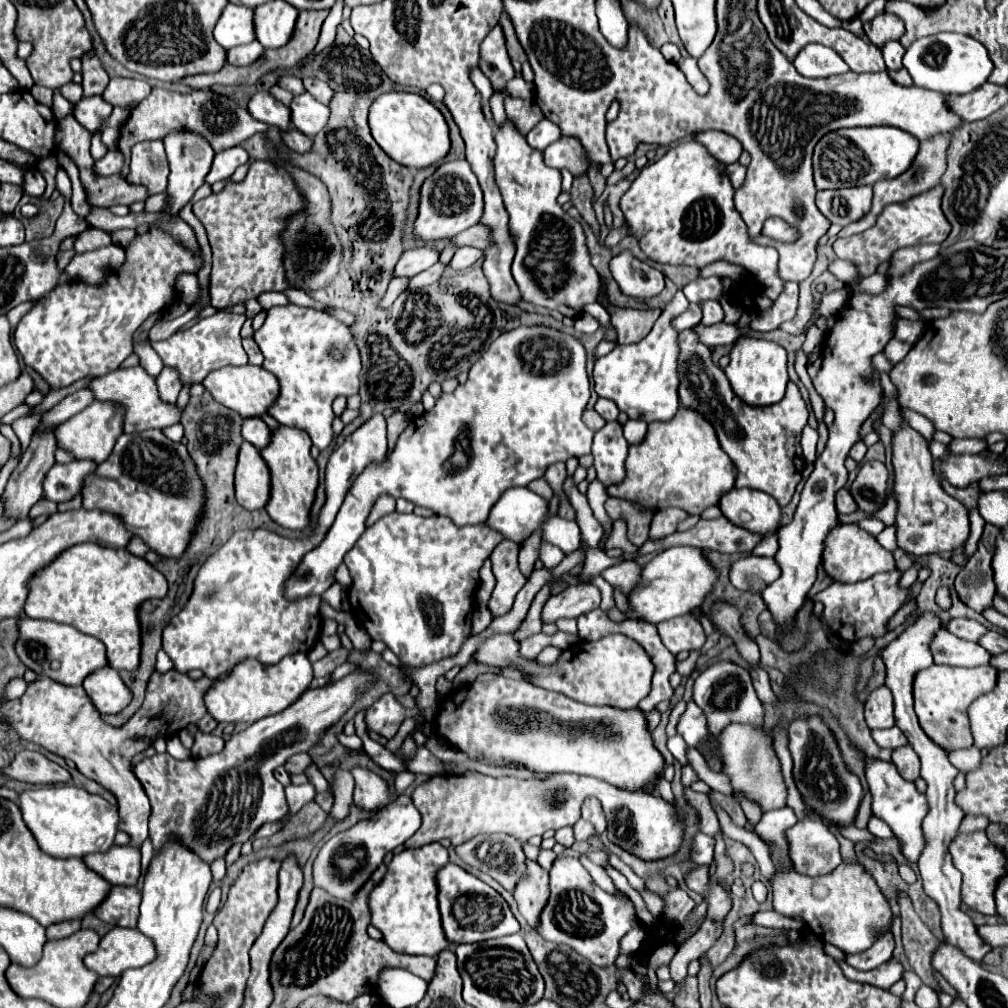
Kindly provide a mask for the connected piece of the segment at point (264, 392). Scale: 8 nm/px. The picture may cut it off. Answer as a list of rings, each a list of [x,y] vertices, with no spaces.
[[[228,366],[228,368],[220,368],[216,372],[210,372],[202,384],[208,388],[208,392],[212,392],[214,400],[240,412],[244,418],[248,416],[262,416],[268,412],[272,400],[276,400],[278,396],[278,384],[274,380],[274,376],[270,372],[266,372],[262,366]]]

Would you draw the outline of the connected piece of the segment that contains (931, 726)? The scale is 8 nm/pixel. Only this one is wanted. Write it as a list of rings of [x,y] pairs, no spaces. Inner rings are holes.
[[[936,666],[920,670],[914,680],[914,708],[920,720],[922,730],[930,736],[934,744],[944,748],[946,752],[972,748],[972,732],[968,724],[968,706],[980,694],[992,692],[998,680],[998,670],[992,666],[978,668],[952,668],[952,666]]]

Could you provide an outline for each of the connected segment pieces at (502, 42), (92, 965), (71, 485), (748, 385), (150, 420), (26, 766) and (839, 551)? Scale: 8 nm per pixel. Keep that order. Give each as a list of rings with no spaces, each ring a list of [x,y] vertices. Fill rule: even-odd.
[[[496,24],[496,28],[492,28],[492,32],[486,36],[486,40],[482,42],[480,54],[482,54],[480,70],[492,80],[494,88],[504,90],[506,82],[510,78],[514,78],[514,68],[512,68],[512,60],[508,56],[506,38],[504,38],[500,24]]]
[[[112,928],[96,952],[84,958],[84,964],[98,976],[120,976],[128,968],[140,968],[156,958],[156,946],[136,928]]]
[[[74,460],[70,464],[54,464],[44,480],[44,496],[52,502],[68,502],[82,496],[86,478],[98,464],[90,460]]]
[[[744,310],[740,320],[736,322],[736,326],[740,326],[740,340],[736,340],[736,344],[732,344],[730,350],[730,364],[724,368],[732,390],[746,402],[752,406],[768,406],[778,402],[784,396],[786,390],[786,382],[788,382],[788,372],[786,372],[786,350],[770,340],[762,340],[762,338],[754,338],[750,336],[750,322],[754,320],[756,310]]]
[[[142,366],[134,368],[118,368],[114,372],[108,372],[100,378],[94,378],[90,382],[90,388],[96,394],[96,400],[116,400],[126,406],[126,418],[124,418],[124,432],[142,432],[148,428],[166,428],[180,420],[182,408],[176,404],[164,404],[156,392],[156,378],[150,376]]]
[[[22,750],[20,754],[16,754],[12,764],[4,768],[4,774],[30,784],[66,784],[72,780],[66,768],[48,760],[40,752],[30,750]]]
[[[836,526],[826,538],[822,560],[824,560],[826,574],[838,582],[860,582],[872,578],[878,572],[892,572],[892,568],[896,568],[896,560],[892,552],[882,548],[876,536],[864,532],[858,526]]]

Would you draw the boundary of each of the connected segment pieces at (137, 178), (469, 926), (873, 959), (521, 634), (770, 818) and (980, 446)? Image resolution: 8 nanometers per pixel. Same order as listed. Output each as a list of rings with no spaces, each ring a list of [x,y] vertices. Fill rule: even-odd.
[[[148,140],[132,146],[128,180],[148,186],[150,194],[164,192],[168,186],[168,160],[162,140]]]
[[[446,864],[444,868],[440,868],[438,876],[438,902],[440,902],[440,914],[442,914],[442,928],[446,938],[452,944],[462,944],[462,942],[484,942],[490,938],[500,938],[500,936],[508,936],[508,934],[516,934],[520,932],[520,924],[514,918],[514,914],[510,910],[502,910],[502,920],[496,920],[498,924],[492,928],[490,924],[478,924],[478,910],[474,910],[474,904],[478,902],[476,898],[496,898],[496,906],[508,908],[506,902],[502,900],[502,896],[490,888],[486,882],[482,882],[480,878],[476,878],[474,874],[466,872],[464,868],[456,866],[456,864]]]
[[[891,931],[885,933],[868,950],[859,954],[846,954],[845,961],[857,970],[868,971],[888,961],[895,949]]]
[[[546,584],[546,586],[536,594],[536,598],[534,598],[530,610],[528,610],[526,620],[524,620],[522,626],[514,632],[516,642],[522,642],[522,640],[526,640],[528,636],[534,636],[534,634],[540,634],[540,632],[542,632],[540,612],[542,612],[542,606],[544,606],[544,602],[548,600],[548,596],[550,596],[550,584]]]
[[[784,806],[784,808],[776,809],[764,813],[755,825],[755,831],[760,834],[760,838],[764,842],[772,842],[774,844],[774,862],[788,866],[790,858],[788,858],[788,844],[784,838],[784,832],[794,826],[798,822],[798,816],[794,814],[792,808]]]
[[[962,438],[962,440],[952,440],[948,446],[952,448],[952,452],[956,452],[956,456],[960,456],[960,454],[980,454],[986,448],[986,442],[978,440],[978,438]]]

